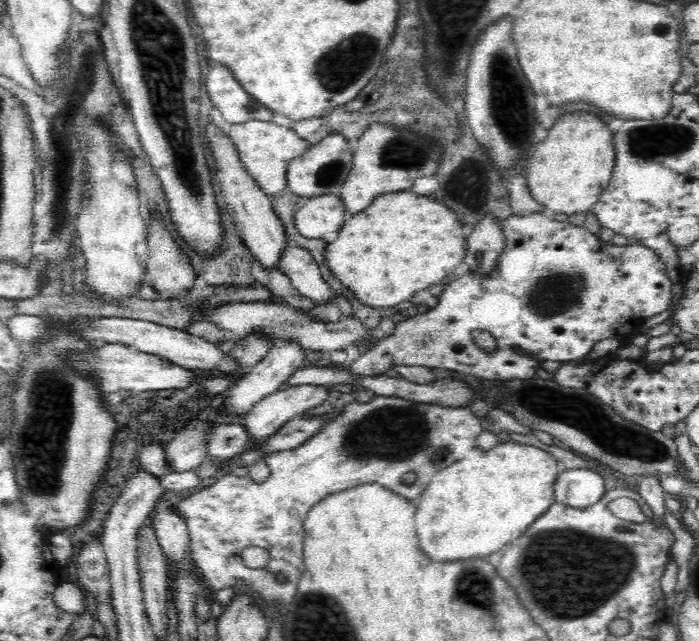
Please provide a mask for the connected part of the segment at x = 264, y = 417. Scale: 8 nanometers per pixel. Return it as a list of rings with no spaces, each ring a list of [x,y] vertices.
[[[300,385],[278,391],[258,402],[244,415],[244,427],[252,441],[265,441],[283,424],[306,411],[322,405],[329,396],[329,386]]]

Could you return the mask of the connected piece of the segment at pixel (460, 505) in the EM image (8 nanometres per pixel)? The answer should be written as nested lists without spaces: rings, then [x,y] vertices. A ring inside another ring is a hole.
[[[501,440],[490,450],[476,447],[458,462],[440,470],[428,488],[412,500],[416,507],[418,542],[426,556],[436,562],[484,556],[520,538],[520,535],[554,503],[554,483],[563,468],[550,453],[513,440]]]

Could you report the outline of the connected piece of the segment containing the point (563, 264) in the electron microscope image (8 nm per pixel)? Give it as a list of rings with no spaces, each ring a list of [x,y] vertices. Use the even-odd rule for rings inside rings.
[[[540,211],[525,215],[512,215],[500,222],[502,232],[506,237],[505,247],[502,254],[498,257],[495,269],[488,275],[480,275],[474,271],[469,271],[463,276],[454,276],[454,280],[450,281],[446,288],[439,294],[437,298],[429,305],[429,307],[418,313],[414,317],[410,317],[400,321],[396,326],[394,333],[390,336],[385,335],[382,339],[378,339],[376,346],[369,349],[361,350],[353,355],[350,366],[346,366],[356,377],[359,376],[376,376],[380,374],[389,374],[394,366],[422,366],[430,369],[444,369],[454,371],[466,375],[472,375],[488,380],[514,380],[532,381],[534,380],[535,371],[540,367],[540,361],[569,362],[578,361],[586,357],[594,346],[605,339],[618,339],[623,343],[629,342],[633,336],[636,336],[647,318],[652,318],[660,312],[664,312],[669,308],[672,294],[671,288],[673,283],[668,279],[666,265],[654,250],[639,244],[617,246],[610,241],[600,239],[598,235],[588,231],[583,225],[576,226],[567,221],[558,221],[551,217],[548,211]],[[474,330],[484,330],[492,334],[497,343],[496,351],[484,351],[476,346],[476,342],[472,336]]]

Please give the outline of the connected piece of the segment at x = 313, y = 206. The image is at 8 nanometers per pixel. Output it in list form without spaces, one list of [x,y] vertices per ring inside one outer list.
[[[320,195],[309,197],[308,202],[297,209],[293,223],[302,236],[330,243],[338,238],[346,214],[348,212],[339,195]]]

